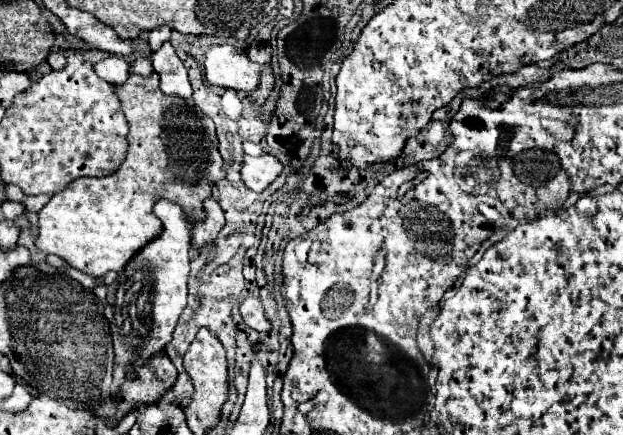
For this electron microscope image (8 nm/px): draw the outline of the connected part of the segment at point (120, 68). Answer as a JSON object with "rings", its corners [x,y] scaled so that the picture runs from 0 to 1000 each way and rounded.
{"rings":[[[180,126],[180,131],[173,131],[173,136],[161,140],[161,145],[154,145],[151,159],[154,159],[154,168],[157,168],[167,186],[173,186],[177,195],[193,195],[193,191],[199,191],[199,186],[205,182],[205,172],[209,172],[205,145],[202,145],[199,136],[193,136],[193,131],[186,131],[186,126]]]}

